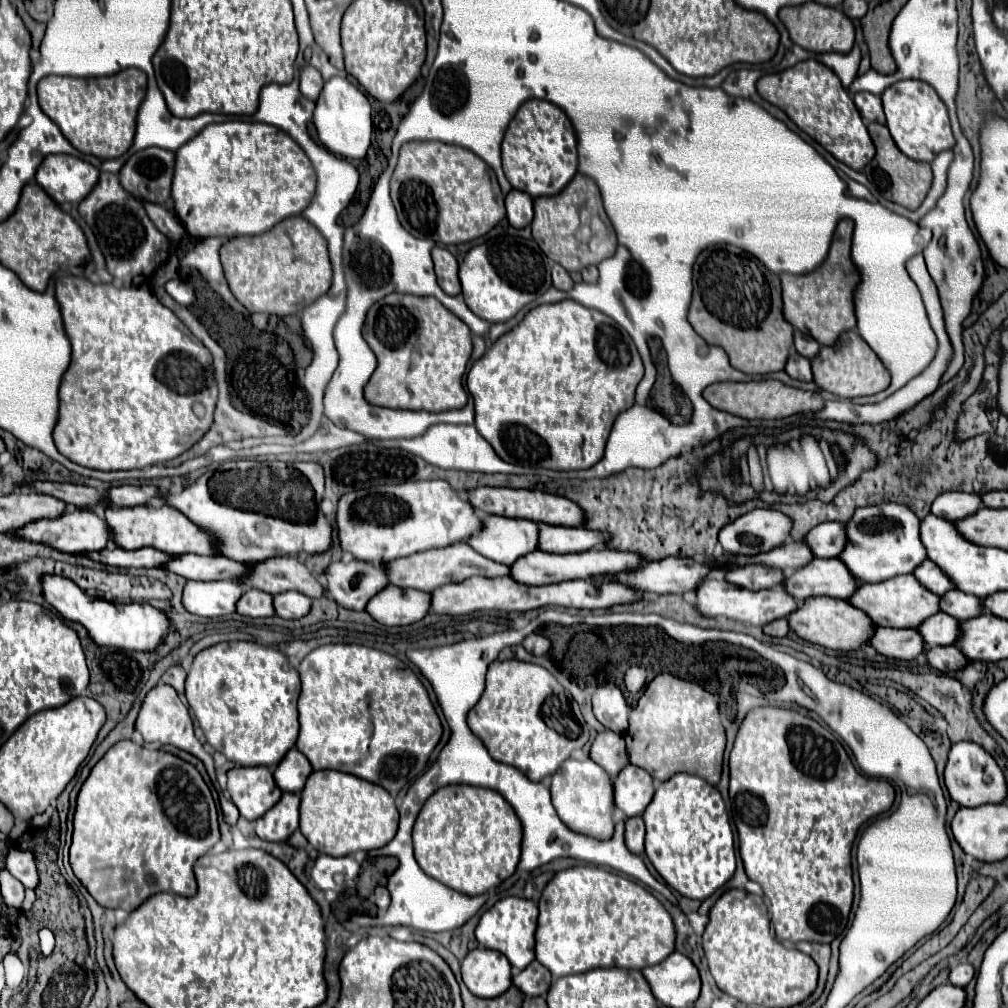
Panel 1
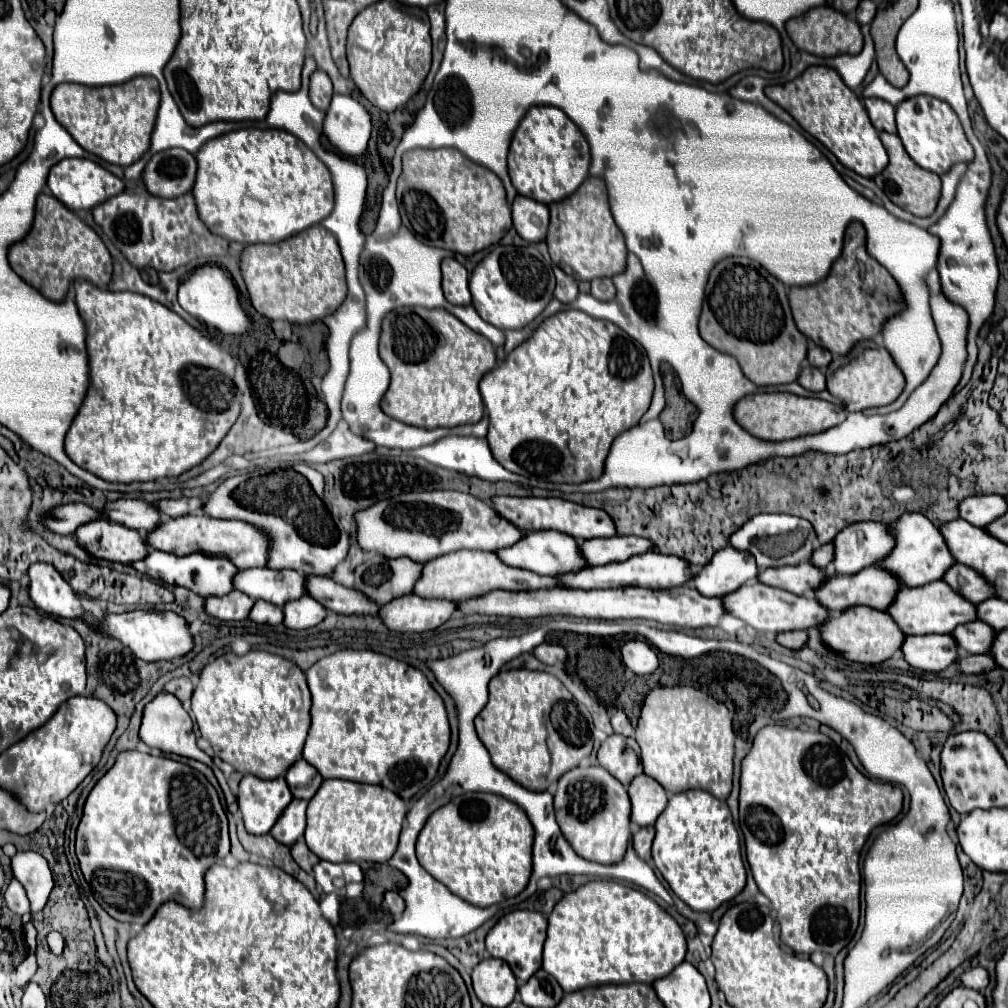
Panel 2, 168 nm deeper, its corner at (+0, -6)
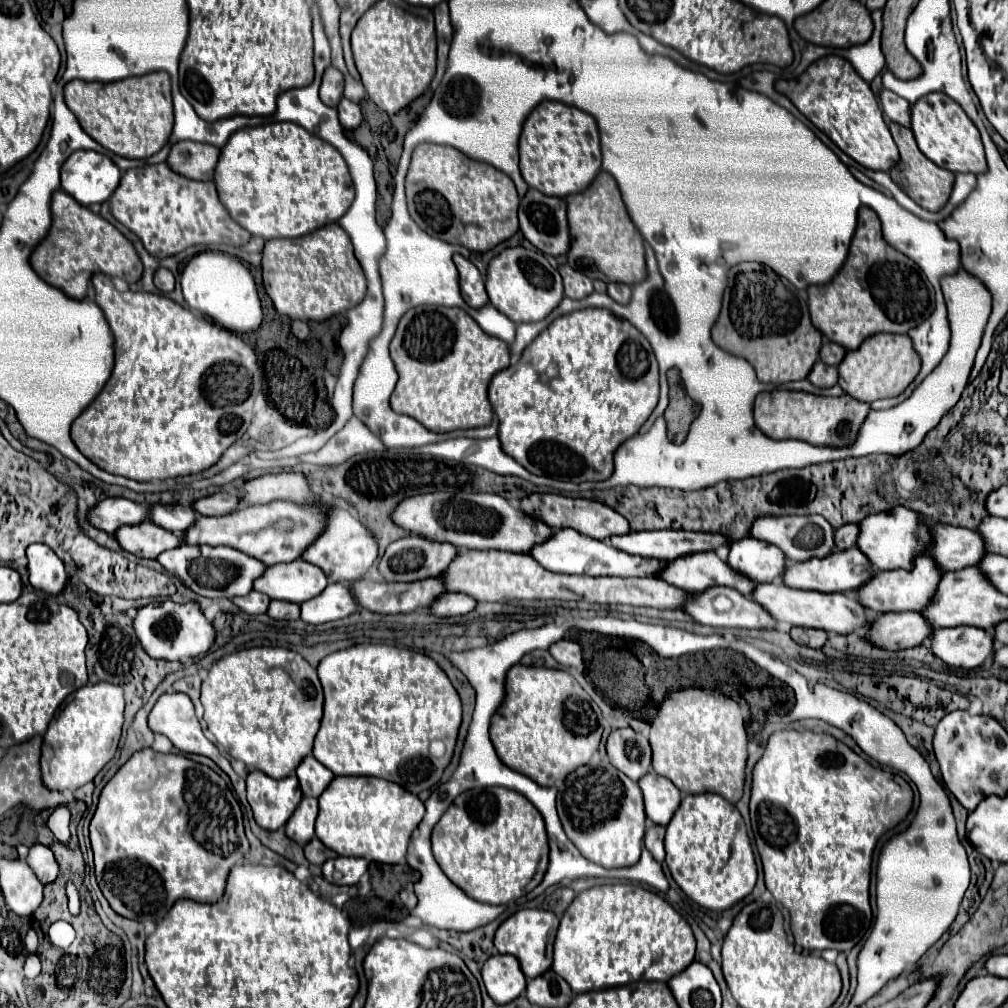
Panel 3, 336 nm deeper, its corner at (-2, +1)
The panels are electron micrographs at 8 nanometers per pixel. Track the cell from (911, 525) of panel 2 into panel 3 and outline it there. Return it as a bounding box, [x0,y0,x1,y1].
[927,525,987,571]

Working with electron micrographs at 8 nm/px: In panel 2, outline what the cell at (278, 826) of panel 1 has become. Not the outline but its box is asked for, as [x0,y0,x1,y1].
[269,800,307,846]

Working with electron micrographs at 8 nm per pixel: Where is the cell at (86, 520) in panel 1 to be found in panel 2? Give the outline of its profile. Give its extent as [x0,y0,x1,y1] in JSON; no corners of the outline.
[73,518,149,564]

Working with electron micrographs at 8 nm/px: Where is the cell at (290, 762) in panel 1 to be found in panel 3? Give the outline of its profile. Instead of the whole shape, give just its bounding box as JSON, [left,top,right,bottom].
[297,755,335,797]

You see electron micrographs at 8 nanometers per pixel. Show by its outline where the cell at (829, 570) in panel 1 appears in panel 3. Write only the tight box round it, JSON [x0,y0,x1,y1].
[859,555,943,615]

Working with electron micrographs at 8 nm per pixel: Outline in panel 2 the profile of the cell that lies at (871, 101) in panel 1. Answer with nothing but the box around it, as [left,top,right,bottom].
[863,98,895,132]

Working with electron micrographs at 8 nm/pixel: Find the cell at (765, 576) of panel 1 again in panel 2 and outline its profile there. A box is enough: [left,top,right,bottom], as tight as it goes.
[757,562,825,596]

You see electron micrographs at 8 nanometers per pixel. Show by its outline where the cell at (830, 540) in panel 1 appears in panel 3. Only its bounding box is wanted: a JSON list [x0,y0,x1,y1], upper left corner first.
[857,505,933,571]

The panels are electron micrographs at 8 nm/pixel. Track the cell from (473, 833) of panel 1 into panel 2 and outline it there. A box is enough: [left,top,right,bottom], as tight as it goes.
[417,792,533,906]

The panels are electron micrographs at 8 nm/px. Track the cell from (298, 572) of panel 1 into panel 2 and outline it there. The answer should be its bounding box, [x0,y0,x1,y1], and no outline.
[305,576,379,614]

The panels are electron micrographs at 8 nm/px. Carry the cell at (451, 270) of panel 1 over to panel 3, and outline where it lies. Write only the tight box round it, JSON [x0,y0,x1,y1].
[453,255,489,309]

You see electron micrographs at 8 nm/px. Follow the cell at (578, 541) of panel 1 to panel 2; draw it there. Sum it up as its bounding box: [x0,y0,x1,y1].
[579,536,649,564]

